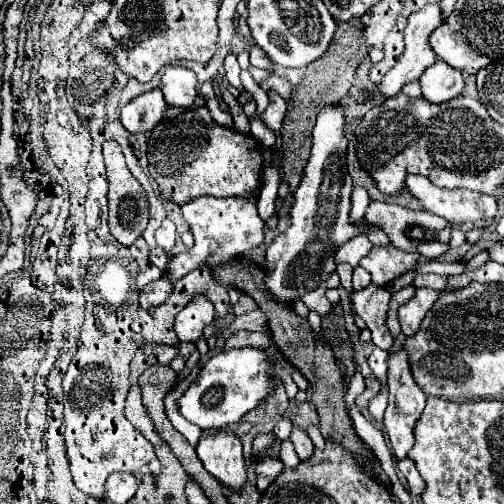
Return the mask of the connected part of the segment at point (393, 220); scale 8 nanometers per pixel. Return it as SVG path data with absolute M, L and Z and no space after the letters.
M370 203L364 219L386 231L390 241L398 247L400 233L410 225L421 225L435 230L450 226L446 219L424 211L410 211L392 203Z

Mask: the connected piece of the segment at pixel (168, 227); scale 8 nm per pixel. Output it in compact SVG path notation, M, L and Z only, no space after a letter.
M166 219L166 221L162 223L162 227L156 231L156 241L158 241L158 245L170 255L174 243L176 243L176 227L174 227L174 223L172 223L170 219Z

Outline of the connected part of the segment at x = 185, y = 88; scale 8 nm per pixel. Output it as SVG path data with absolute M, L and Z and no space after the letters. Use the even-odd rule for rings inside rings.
M166 67L160 89L170 107L190 107L198 95L198 79L194 71L186 67Z

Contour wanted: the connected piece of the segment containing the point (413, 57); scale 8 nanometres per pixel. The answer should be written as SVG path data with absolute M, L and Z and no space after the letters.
M430 3L430 5L426 5L424 9L420 9L420 11L416 11L416 13L412 13L412 15L408 17L408 27L406 27L406 31L404 31L406 51L402 53L402 57L398 59L398 63L396 63L396 65L382 77L382 81L378 83L378 89L380 89L380 93L382 93L384 97L394 97L396 93L402 91L402 87L404 87L406 83L416 81L430 65L434 65L434 61L436 61L438 57L436 57L436 53L432 51L428 39L430 39L432 31L434 31L436 27L440 27L440 25L442 25L440 5L436 5L436 3Z

